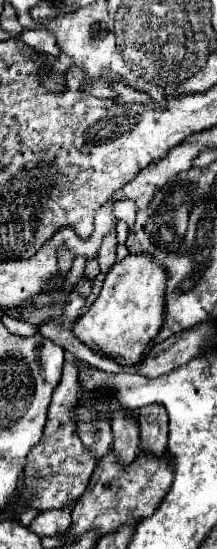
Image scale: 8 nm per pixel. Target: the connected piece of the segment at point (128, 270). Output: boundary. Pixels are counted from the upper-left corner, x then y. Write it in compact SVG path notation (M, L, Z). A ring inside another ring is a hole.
M128 255L106 275L104 287L92 307L76 321L74 335L92 351L114 359L118 365L136 365L164 321L166 271L146 255Z

